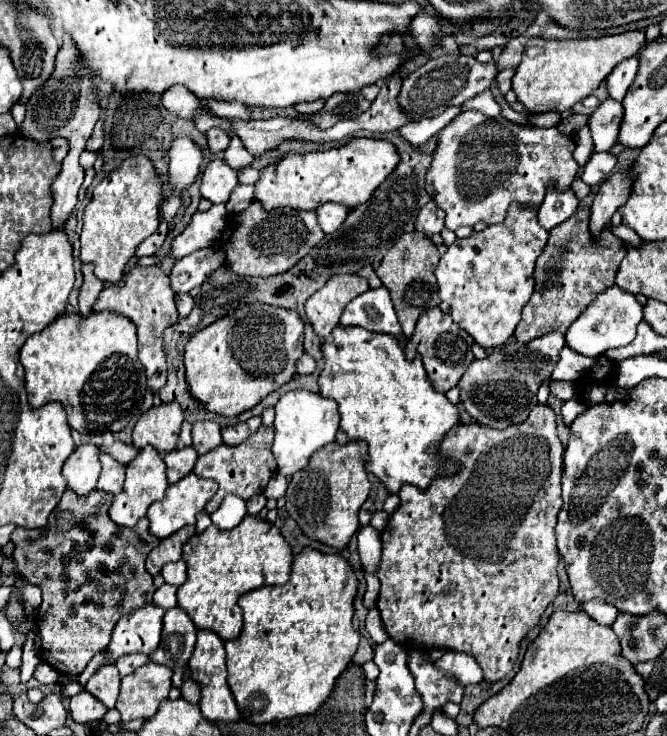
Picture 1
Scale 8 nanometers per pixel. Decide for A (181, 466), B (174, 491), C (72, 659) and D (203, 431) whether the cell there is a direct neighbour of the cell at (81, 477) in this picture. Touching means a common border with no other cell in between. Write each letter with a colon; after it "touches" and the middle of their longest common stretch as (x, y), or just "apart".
A: apart
B: apart
C: touches (78, 494)
D: apart

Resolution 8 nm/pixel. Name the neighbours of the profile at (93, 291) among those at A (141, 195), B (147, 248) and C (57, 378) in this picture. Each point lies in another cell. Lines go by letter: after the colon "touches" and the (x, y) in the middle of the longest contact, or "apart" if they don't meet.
A: touches (94, 272)
B: apart
C: touches (87, 315)

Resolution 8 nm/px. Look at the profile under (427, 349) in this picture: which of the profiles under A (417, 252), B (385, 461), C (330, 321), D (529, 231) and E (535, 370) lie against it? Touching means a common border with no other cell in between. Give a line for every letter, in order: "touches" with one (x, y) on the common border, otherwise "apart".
A: touches (417, 321)
B: touches (423, 366)
C: apart
D: touches (457, 324)
E: touches (465, 371)

